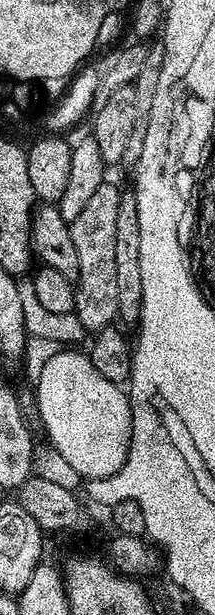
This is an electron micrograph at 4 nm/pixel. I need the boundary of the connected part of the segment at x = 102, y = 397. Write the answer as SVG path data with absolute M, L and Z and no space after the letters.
M63 348L56 356L46 362L42 374L34 381L36 396L36 413L38 422L44 425L48 438L60 458L84 480L109 478L122 464L128 455L128 445L132 439L132 406L128 395L117 383L106 380L98 368L89 360L87 353L78 352L76 348Z

